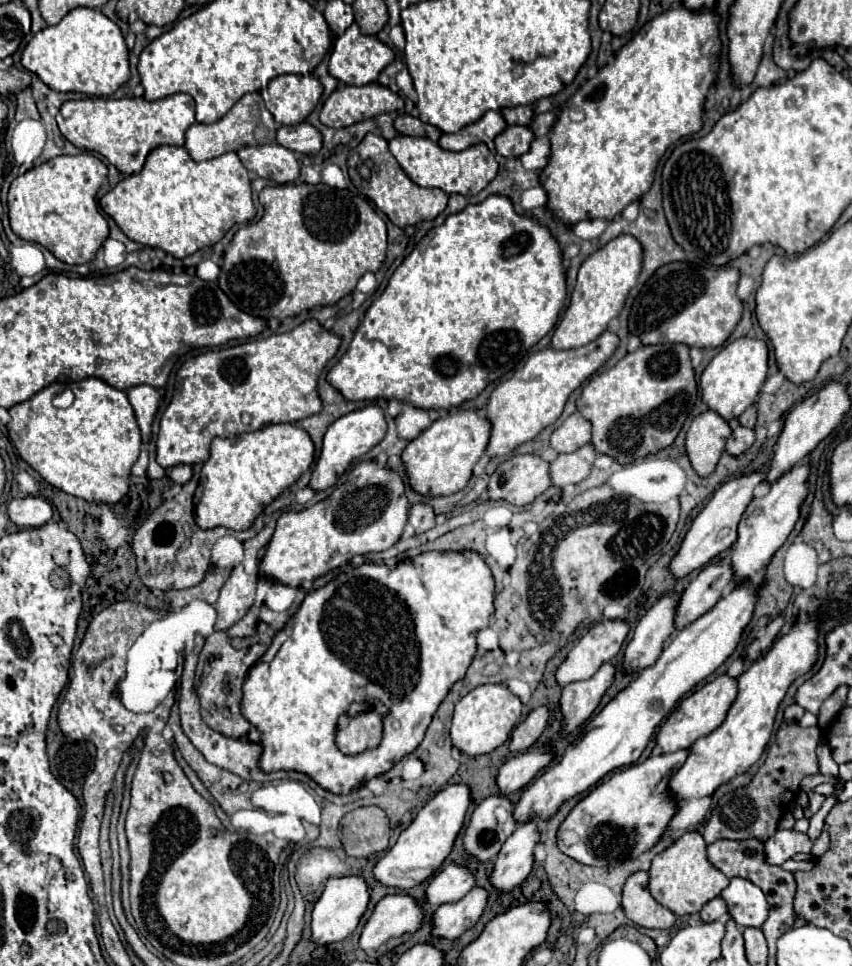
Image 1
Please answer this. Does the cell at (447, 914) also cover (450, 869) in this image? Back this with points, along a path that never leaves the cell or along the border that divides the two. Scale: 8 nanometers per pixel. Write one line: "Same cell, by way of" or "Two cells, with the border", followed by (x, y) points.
Two cells, with the border (436, 907), (458, 902), (476, 885)

